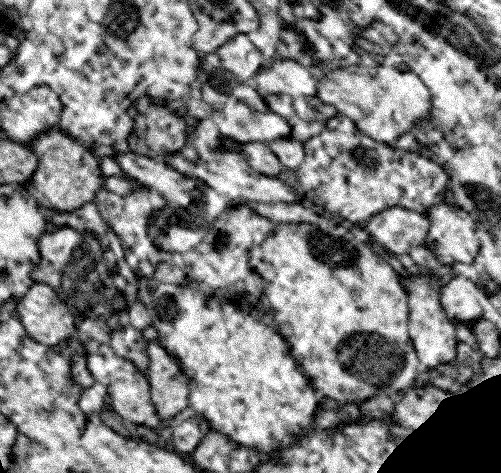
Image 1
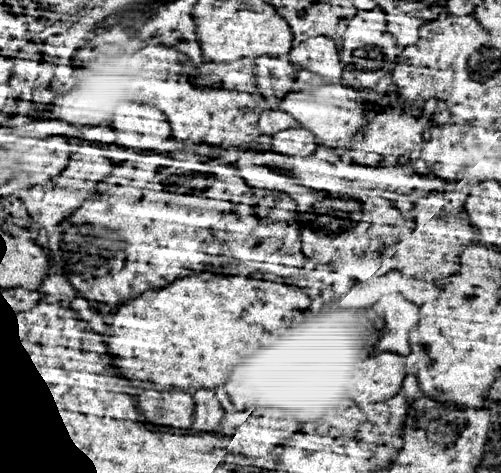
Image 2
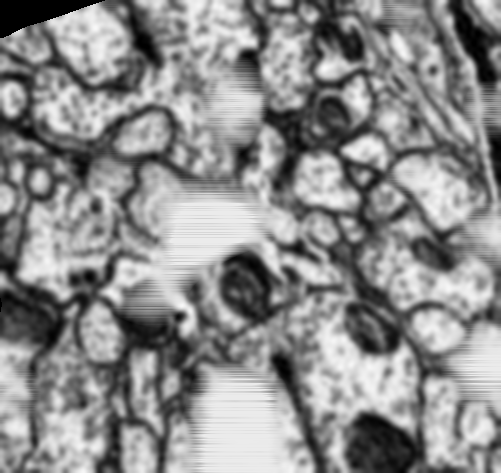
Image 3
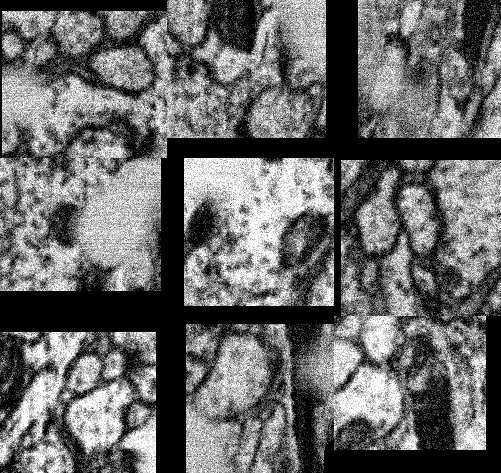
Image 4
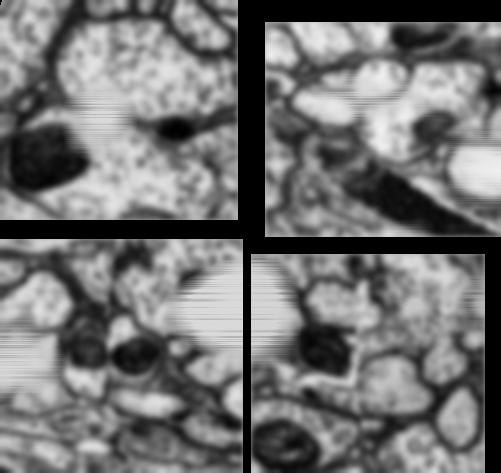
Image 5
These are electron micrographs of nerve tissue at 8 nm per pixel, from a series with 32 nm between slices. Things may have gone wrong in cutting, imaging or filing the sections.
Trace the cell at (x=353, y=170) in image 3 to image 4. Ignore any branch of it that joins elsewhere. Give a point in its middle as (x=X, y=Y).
(x=137, y=413)

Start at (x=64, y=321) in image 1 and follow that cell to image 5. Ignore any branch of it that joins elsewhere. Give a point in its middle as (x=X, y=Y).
(x=330, y=302)

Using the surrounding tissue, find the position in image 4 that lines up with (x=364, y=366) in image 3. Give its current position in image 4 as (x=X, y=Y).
(x=286, y=205)

